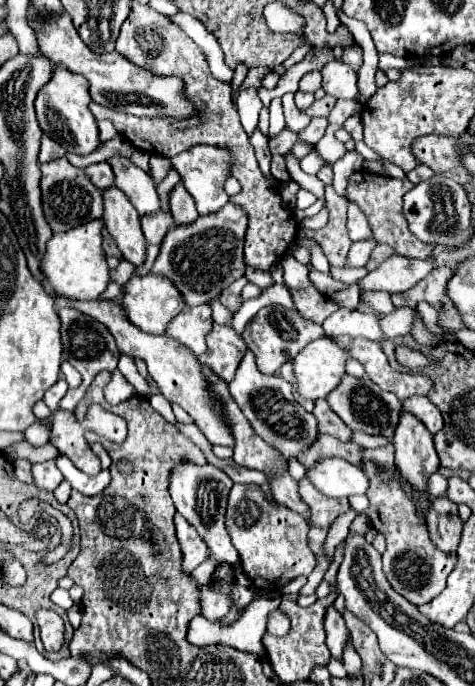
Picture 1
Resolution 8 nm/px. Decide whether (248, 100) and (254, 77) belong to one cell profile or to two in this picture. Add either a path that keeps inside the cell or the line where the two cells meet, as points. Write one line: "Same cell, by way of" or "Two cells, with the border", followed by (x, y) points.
Two cells, with the border (235, 96), (239, 95), (246, 89), (253, 88), (257, 90)

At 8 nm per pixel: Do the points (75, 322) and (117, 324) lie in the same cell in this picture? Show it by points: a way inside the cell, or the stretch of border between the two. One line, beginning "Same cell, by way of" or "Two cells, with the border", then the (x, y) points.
Two cells, with the border (60, 305), (70, 305), (72, 308), (87, 314), (89, 317), (94, 318), (94, 320), (104, 324), (104, 326), (107, 326), (121, 354)

